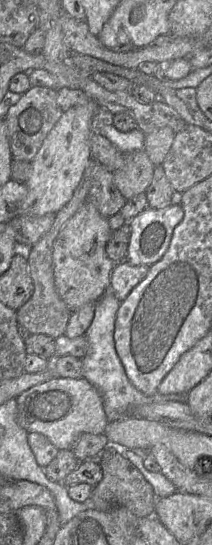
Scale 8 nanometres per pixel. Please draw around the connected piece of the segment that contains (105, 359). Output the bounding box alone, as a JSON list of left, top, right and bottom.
[81,289,159,422]

